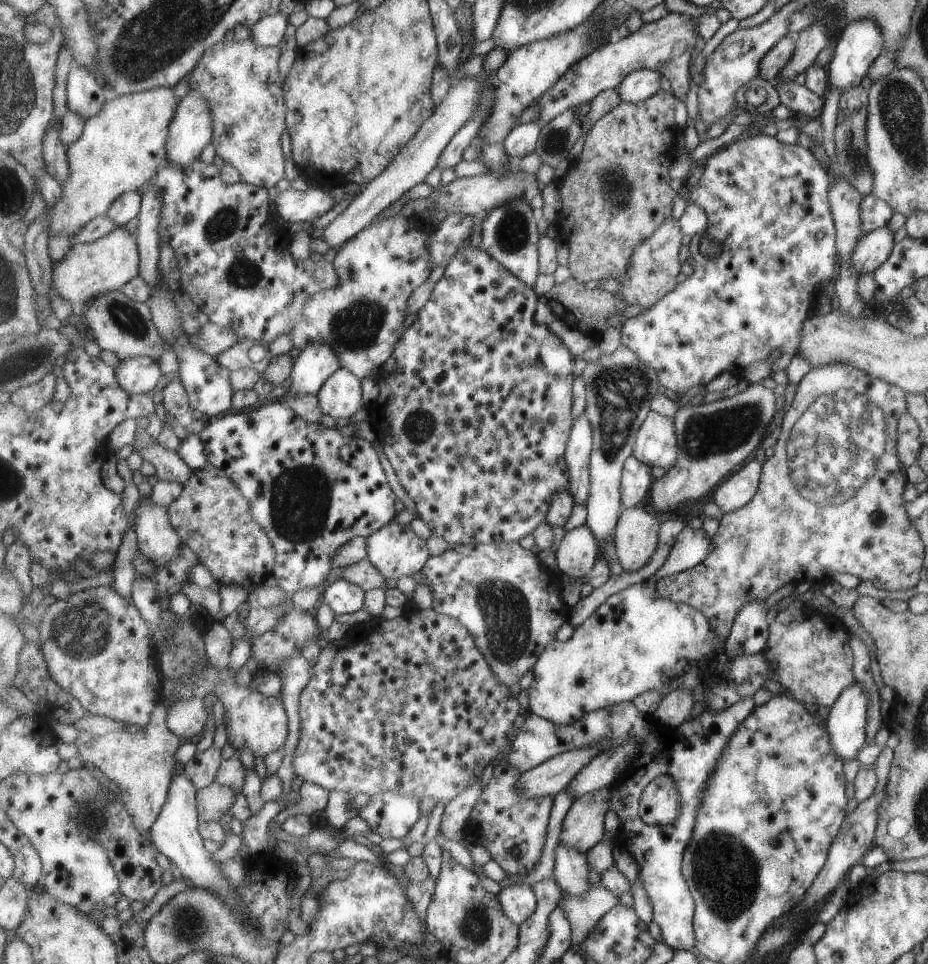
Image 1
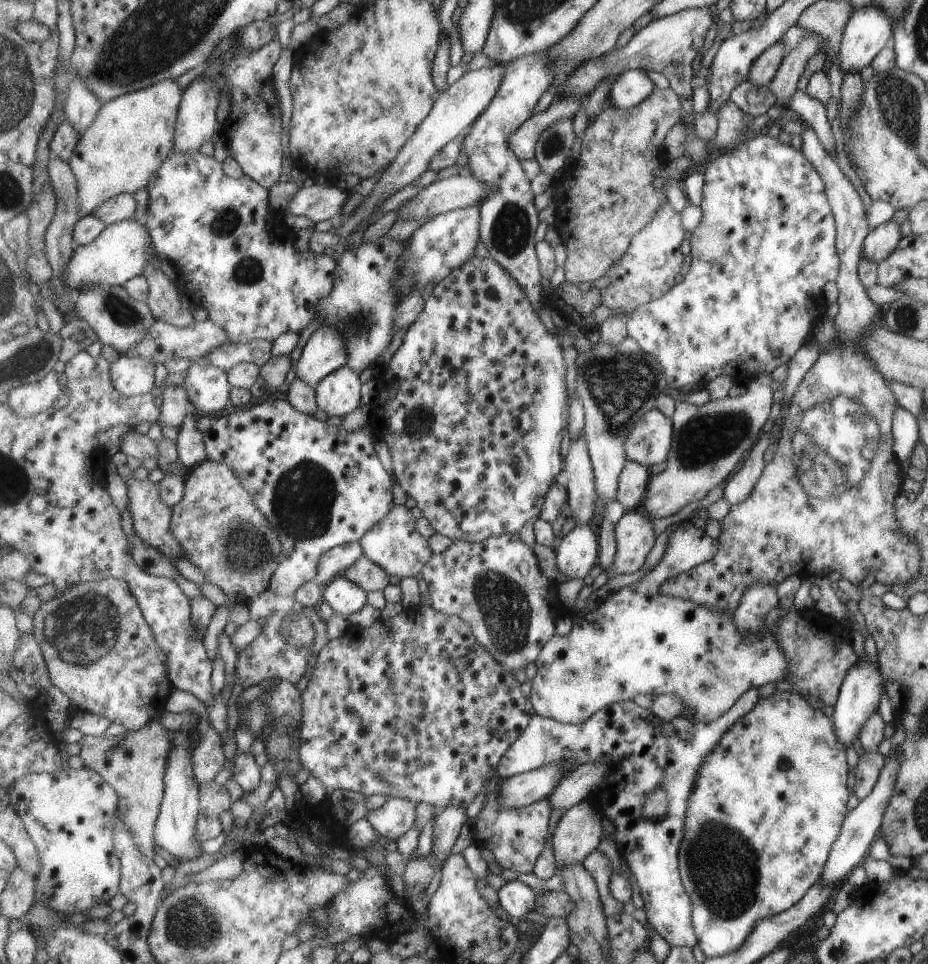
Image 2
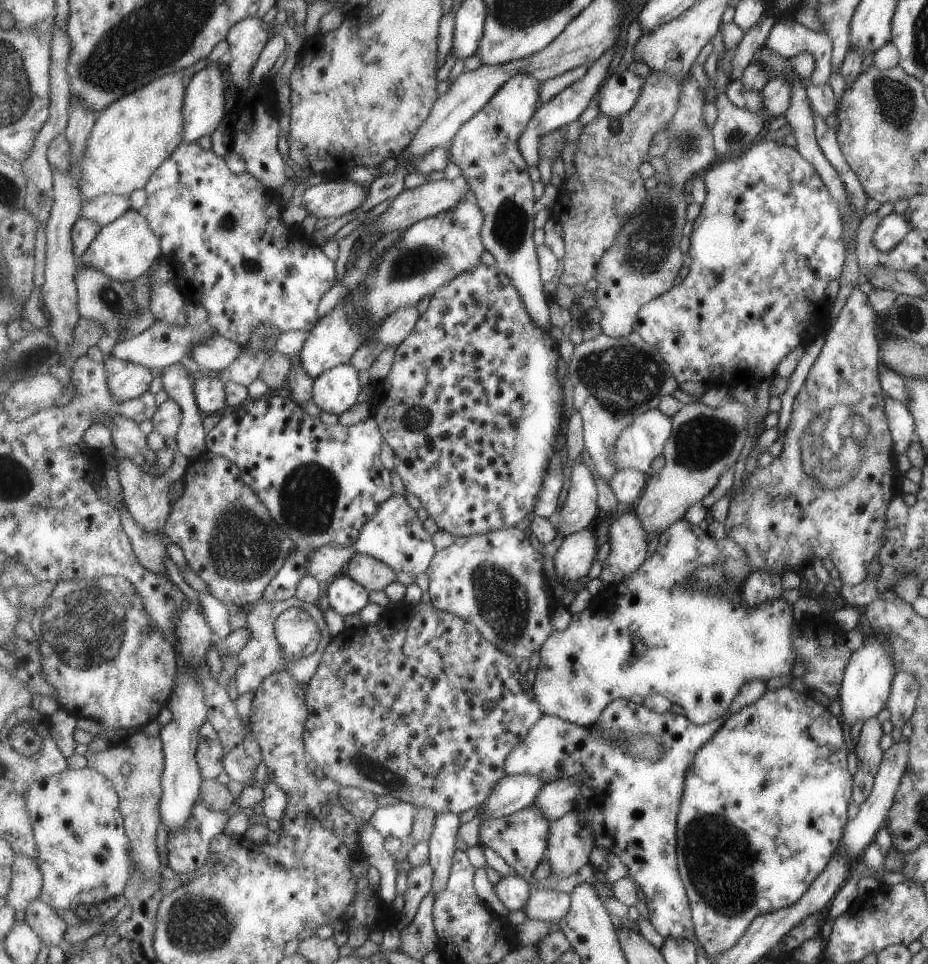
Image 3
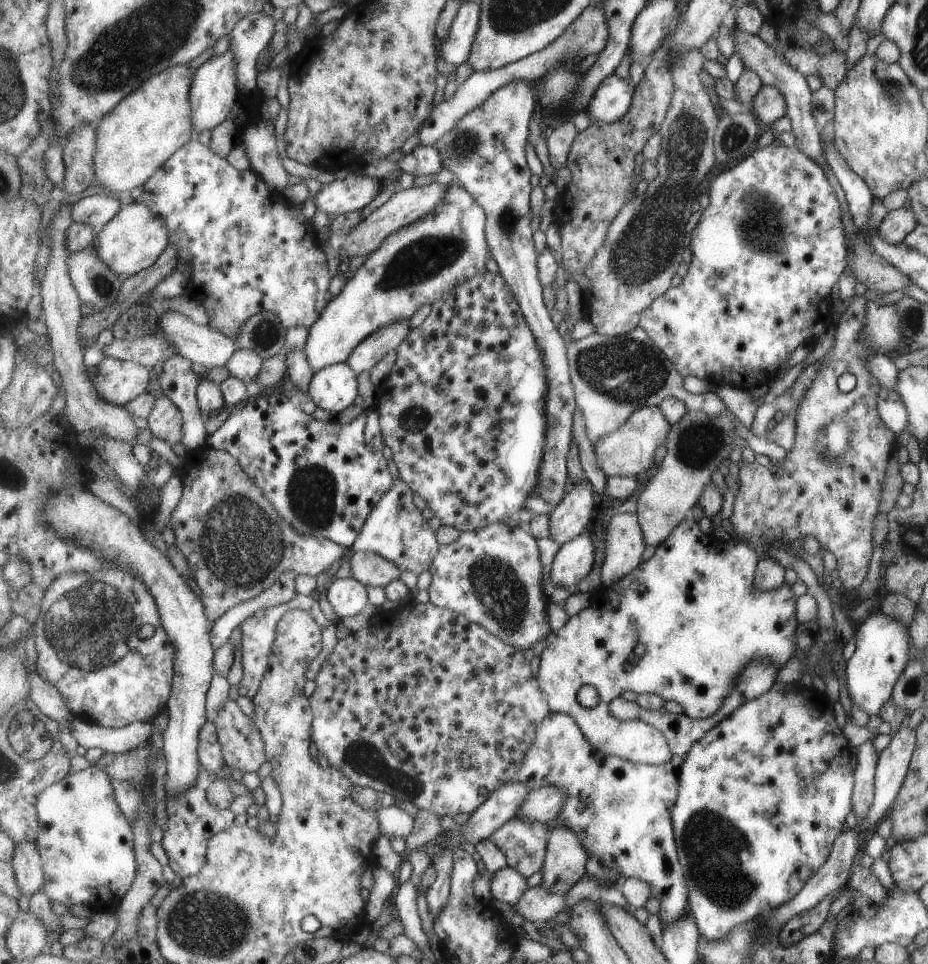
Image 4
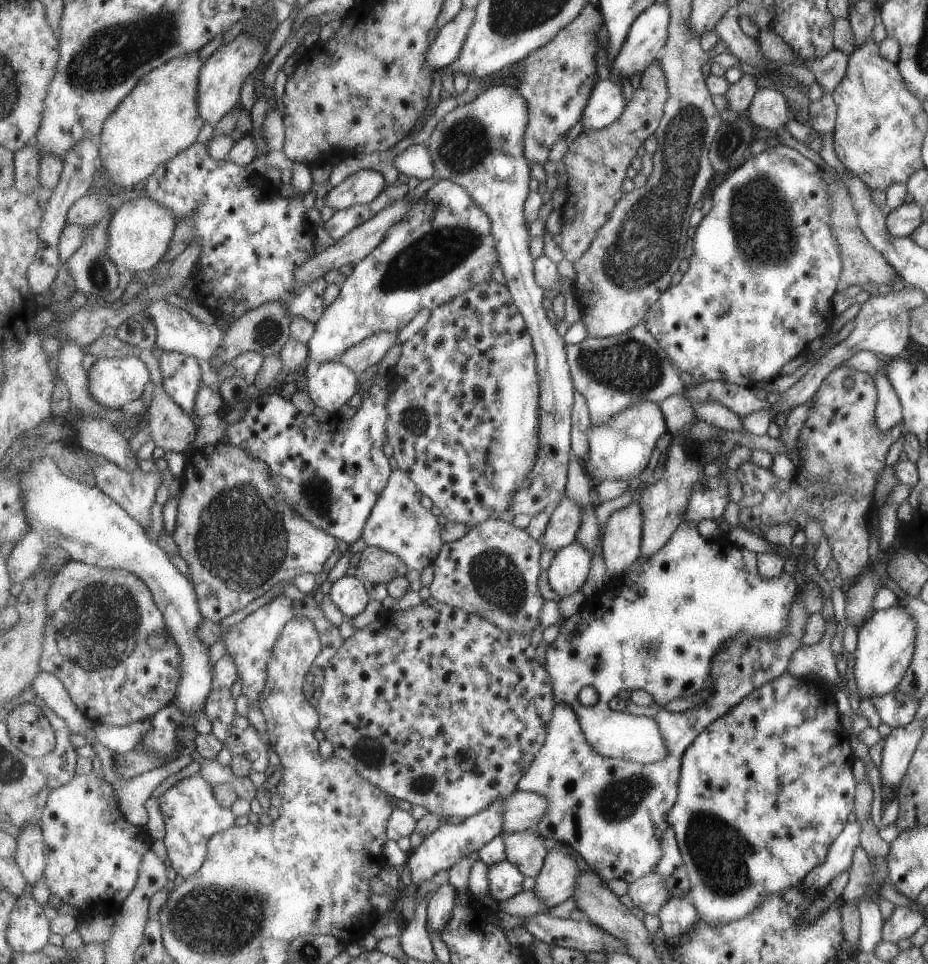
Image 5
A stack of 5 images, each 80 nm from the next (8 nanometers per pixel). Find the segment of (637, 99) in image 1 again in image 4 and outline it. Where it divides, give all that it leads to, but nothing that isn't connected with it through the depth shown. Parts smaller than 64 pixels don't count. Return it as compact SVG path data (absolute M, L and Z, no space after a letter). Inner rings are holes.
M617 74L606 78L597 87L586 108L591 122L609 124L621 120L631 108L634 90L635 87L621 80Z

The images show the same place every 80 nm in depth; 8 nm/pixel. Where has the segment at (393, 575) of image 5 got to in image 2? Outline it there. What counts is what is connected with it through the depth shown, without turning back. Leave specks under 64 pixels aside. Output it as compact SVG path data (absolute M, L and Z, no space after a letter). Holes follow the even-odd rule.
M367 555L355 562L343 575L351 582L359 584L368 593L372 591L384 592L385 588L391 584L389 572Z

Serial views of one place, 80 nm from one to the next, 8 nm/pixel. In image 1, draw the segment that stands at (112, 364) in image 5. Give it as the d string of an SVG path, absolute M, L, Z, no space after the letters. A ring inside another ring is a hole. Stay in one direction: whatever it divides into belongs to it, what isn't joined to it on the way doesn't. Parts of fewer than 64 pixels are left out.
M148 355L135 356L120 361L116 369L117 380L131 394L151 393L164 375L157 359Z

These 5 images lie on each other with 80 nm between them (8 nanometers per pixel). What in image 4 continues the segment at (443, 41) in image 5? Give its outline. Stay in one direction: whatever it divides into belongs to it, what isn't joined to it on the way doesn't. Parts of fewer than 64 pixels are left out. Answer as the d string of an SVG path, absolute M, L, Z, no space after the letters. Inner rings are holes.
M464 1L459 9L457 18L449 31L449 36L441 44L438 55L444 62L457 68L468 60L471 49L477 38L480 18L482 17L482 3Z

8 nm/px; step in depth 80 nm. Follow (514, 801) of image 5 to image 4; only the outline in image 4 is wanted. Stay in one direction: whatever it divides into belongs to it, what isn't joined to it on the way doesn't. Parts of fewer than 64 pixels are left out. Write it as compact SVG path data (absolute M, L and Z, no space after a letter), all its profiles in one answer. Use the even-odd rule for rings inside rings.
M557 787L531 789L523 804L518 808L516 818L531 822L549 822L560 815L565 799L566 793Z

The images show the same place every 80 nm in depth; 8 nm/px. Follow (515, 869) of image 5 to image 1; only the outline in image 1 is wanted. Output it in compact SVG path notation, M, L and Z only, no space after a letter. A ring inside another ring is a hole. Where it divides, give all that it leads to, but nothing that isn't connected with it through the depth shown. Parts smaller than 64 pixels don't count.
M515 884L502 890L498 895L505 915L511 922L523 925L537 912L538 897L533 887L527 884Z

